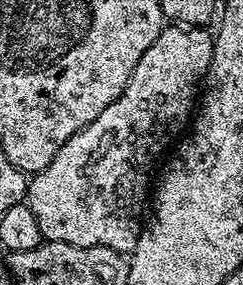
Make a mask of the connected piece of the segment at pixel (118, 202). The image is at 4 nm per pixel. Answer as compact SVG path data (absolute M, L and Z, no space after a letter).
M202 25L163 26L160 37L148 45L148 53L144 53L136 69L132 69L132 77L124 93L120 93L120 97L116 97L116 101L112 101L112 105L108 105L108 109L104 109L92 125L73 135L62 146L60 153L52 157L49 165L29 180L28 202L32 213L36 213L43 240L81 247L107 247L123 253L134 252L144 226L142 206L148 203L150 166L161 157L162 150L170 142L173 144L183 134L182 126L191 122L196 107L196 92L210 69L214 35L206 30Z

